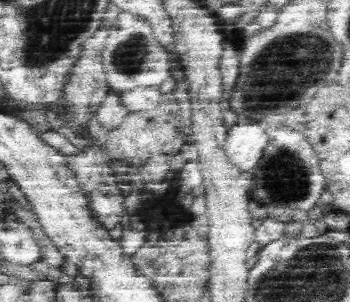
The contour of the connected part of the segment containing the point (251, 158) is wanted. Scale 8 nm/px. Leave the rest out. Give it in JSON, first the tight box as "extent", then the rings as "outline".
{"extent":[223,116,267,173],"outline":[[[241,116],[240,121],[226,132],[223,150],[231,164],[238,167],[241,173],[251,173],[267,142],[265,126],[261,122],[245,122],[245,118]]]}

